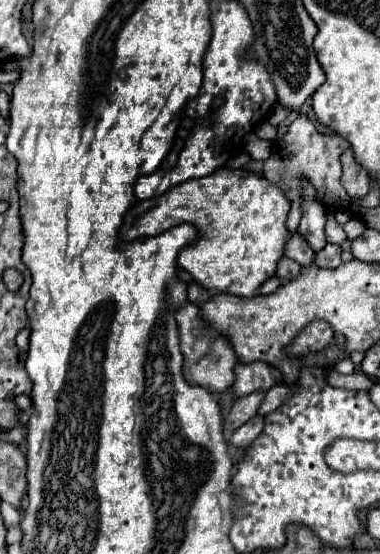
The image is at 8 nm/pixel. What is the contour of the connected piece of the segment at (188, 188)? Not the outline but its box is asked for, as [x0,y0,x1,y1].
[121,169,289,297]

